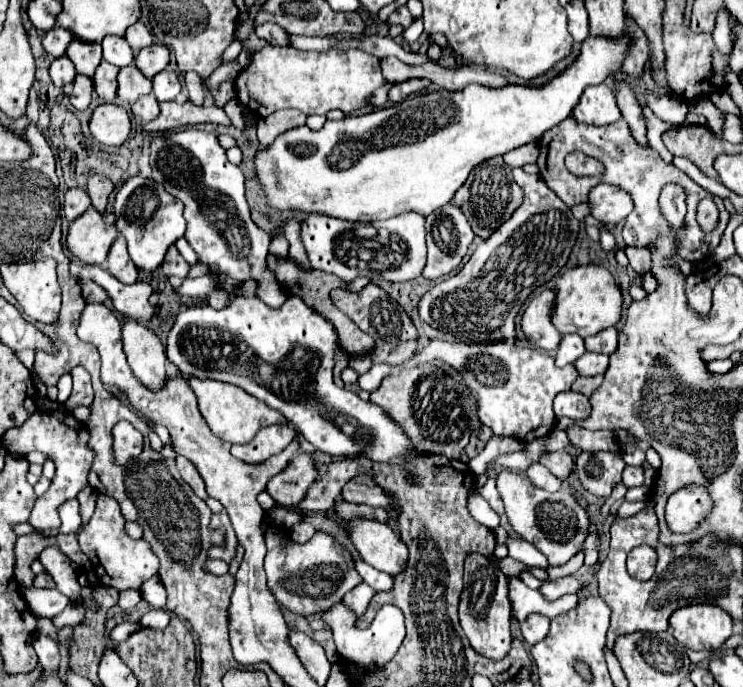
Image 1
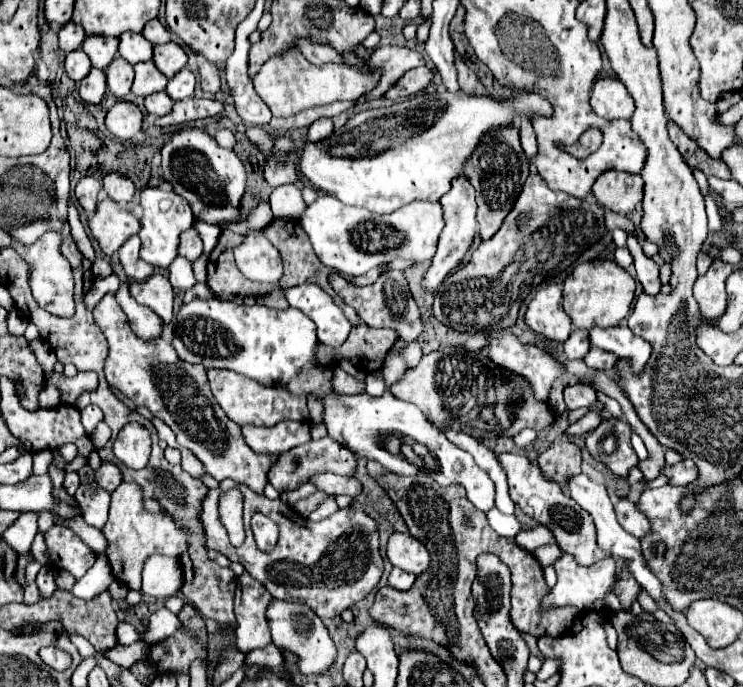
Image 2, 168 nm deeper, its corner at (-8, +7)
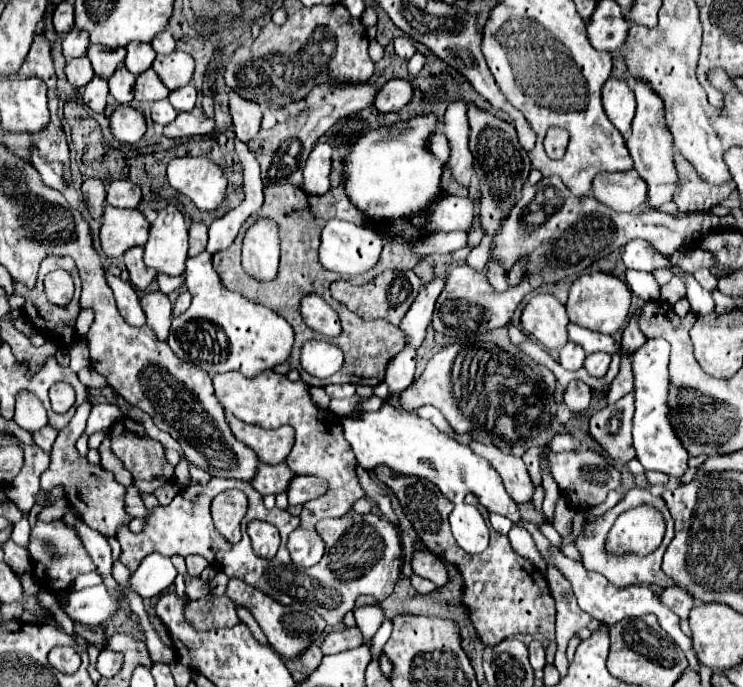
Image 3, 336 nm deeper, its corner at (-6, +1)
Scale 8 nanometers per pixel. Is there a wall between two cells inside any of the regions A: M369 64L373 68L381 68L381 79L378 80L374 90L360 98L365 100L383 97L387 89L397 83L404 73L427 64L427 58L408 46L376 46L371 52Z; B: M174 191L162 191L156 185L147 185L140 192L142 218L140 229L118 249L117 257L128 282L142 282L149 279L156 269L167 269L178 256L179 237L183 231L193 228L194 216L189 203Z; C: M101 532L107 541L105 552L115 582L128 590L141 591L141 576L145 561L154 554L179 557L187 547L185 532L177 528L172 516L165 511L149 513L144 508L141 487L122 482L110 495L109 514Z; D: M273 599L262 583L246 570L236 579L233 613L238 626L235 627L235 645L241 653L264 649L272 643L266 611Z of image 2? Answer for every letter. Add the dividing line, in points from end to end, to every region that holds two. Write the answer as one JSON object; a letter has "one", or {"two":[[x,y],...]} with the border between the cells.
{"A":"one","B":{"two":[[137,234],[140,242],[138,254],[155,269]]},"C":"one","D":"one"}

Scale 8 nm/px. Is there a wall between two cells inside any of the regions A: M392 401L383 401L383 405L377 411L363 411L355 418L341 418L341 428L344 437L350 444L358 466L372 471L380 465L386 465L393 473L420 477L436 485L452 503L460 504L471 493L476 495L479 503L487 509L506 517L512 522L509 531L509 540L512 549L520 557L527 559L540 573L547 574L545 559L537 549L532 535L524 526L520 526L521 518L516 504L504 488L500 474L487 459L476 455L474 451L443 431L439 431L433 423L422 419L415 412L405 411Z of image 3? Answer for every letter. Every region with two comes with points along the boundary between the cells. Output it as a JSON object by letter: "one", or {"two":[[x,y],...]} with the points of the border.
{"A":"one"}

